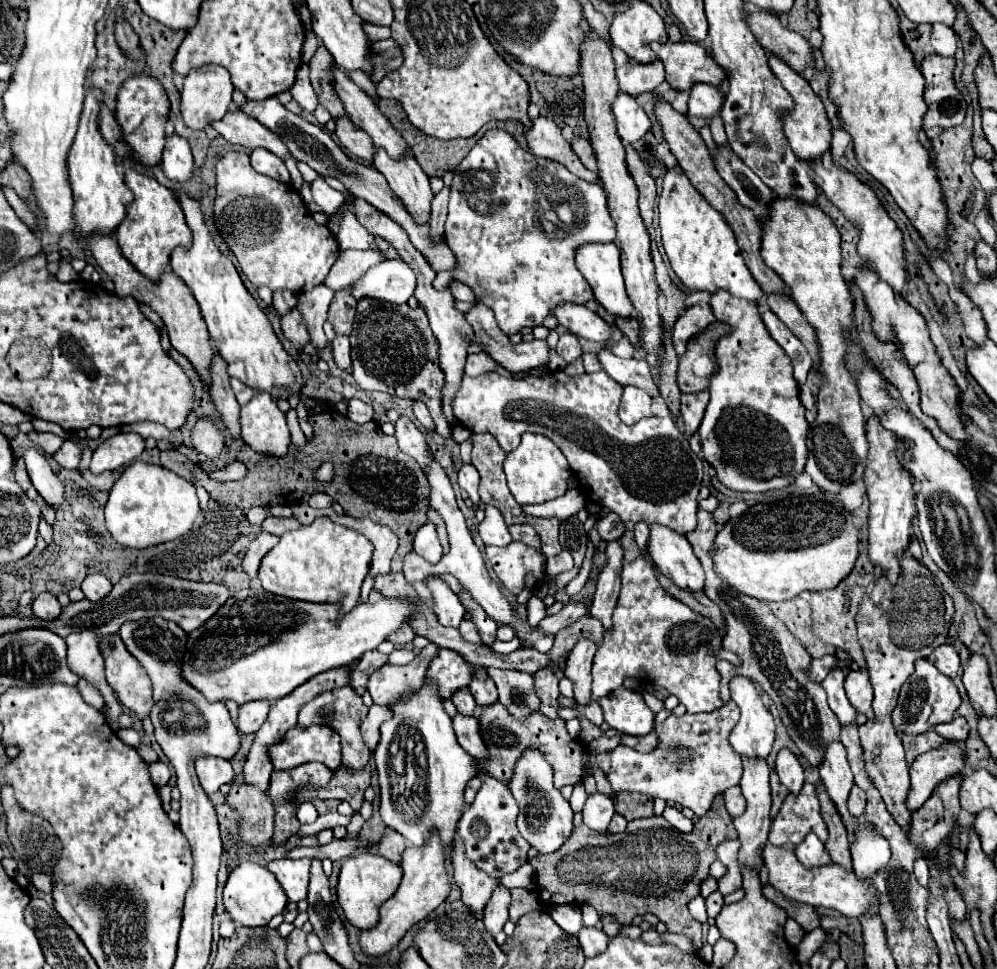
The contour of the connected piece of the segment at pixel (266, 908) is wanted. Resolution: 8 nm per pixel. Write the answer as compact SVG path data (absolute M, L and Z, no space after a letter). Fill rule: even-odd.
M247 861L231 871L227 885L223 889L223 905L235 923L245 925L245 927L263 927L275 915L285 911L287 895L281 889L279 881L273 877L273 873L269 873L265 867L261 867L257 863Z

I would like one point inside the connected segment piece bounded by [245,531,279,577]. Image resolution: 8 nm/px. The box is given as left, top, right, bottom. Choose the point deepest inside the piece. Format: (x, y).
(260, 547)

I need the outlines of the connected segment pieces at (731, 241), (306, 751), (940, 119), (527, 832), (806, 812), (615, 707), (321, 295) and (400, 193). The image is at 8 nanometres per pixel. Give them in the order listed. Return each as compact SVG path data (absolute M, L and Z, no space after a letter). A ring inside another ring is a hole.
M679 165L667 169L663 179L663 191L659 199L659 227L669 263L689 291L715 293L717 289L725 289L731 295L743 297L747 301L757 301L757 297L763 293L743 261L733 229L729 223L725 223L725 217L713 209L707 199L691 185Z
M325 725L293 727L271 747L271 761L275 769L293 769L301 763L319 761L335 771L341 763L341 741L339 735Z
M927 55L921 73L925 77L925 101L927 101L927 113L925 113L925 129L931 127L957 127L965 119L967 103L961 95L961 91L955 87L953 81L953 69L955 69L955 57L943 57L943 55Z
M529 749L517 761L515 775L509 781L509 789L521 807L517 827L523 835L523 839L529 841L529 845L535 847L539 853L557 851L573 831L573 809L563 799L561 791L553 787L551 765L545 761L545 757L539 751Z
M805 783L799 795L787 795L779 815L771 823L769 843L779 847L795 847L807 833L815 833L827 841L827 827L819 813L819 799L813 783Z
M619 687L601 699L605 723L625 735L647 735L653 729L655 713L645 705L641 693Z
M317 285L313 291L305 291L299 295L297 309L303 315L311 341L317 349L321 349L329 343L329 339L323 333L323 323L327 319L327 309L329 309L333 295L335 295L335 291L329 289L327 285Z
M377 147L373 165L385 175L393 193L405 203L405 209L413 211L413 219L417 219L417 223L429 223L435 193L429 187L429 177L421 171L417 161L411 155L405 157L405 163L393 161L385 149Z

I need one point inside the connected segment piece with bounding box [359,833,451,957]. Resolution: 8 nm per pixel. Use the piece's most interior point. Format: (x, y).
(425, 885)

